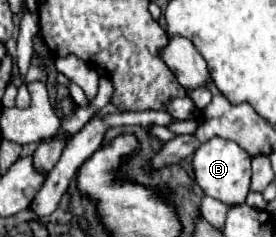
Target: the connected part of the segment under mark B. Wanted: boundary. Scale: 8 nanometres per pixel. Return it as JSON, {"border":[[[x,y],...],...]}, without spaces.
{"border":[[[212,137],[210,141],[202,143],[192,157],[192,169],[194,169],[194,181],[200,185],[200,189],[226,205],[240,205],[244,203],[248,191],[250,191],[250,155],[236,145],[234,141]]]}

